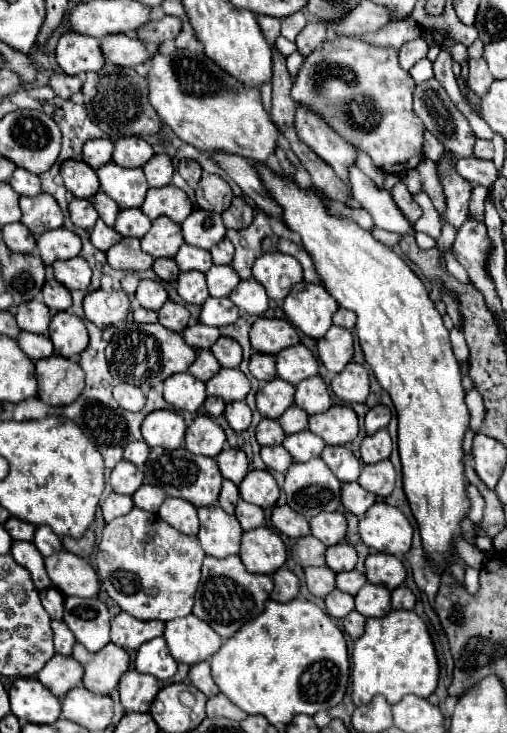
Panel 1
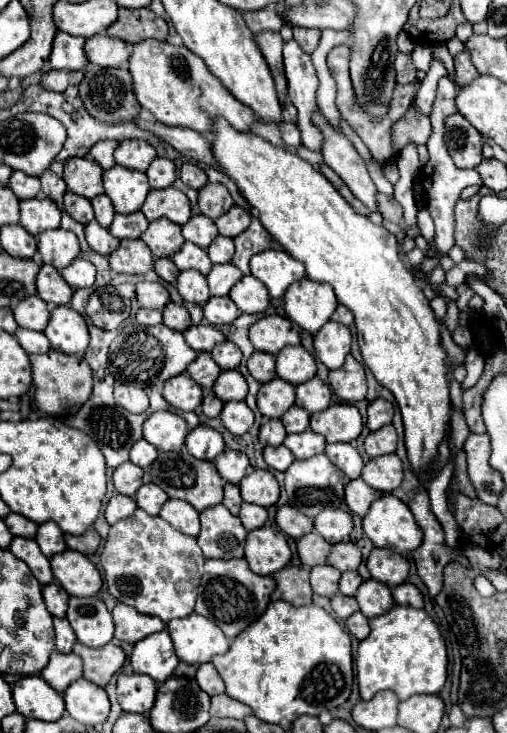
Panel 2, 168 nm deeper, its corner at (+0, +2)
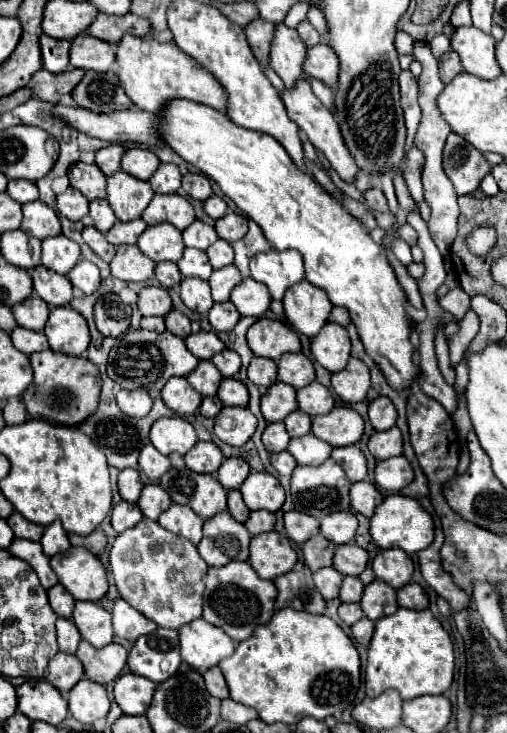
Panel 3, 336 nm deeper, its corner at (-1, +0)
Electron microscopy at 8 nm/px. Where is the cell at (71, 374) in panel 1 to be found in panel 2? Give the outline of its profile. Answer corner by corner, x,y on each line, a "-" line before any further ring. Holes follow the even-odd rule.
49,350
45,354
33,354
31,366
33,366
33,400
39,412
57,418
69,416
71,412
77,412
91,396
93,376
83,356

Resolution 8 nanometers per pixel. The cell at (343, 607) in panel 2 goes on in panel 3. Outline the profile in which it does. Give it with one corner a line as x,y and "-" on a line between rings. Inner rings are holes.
340,604
340,608
338,608
338,616
340,616
340,620
342,620
344,624
352,626
352,624
358,622
364,614
362,614
360,604

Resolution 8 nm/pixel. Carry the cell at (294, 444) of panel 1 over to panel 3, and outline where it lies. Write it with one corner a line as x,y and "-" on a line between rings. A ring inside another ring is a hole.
306,434
300,438
292,438
288,444
288,452
296,458
298,464
322,464
330,452
332,446
324,440
318,440
314,434

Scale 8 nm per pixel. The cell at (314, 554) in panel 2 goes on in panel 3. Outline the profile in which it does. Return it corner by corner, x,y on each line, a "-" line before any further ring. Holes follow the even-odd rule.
322,534
312,536
308,542
302,544
302,554
304,554
304,564
332,564
336,546
328,542

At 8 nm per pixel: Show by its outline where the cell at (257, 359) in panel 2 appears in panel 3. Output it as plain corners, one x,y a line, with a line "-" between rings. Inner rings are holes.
254,356
248,366
248,380
254,382
258,388
266,390
276,382
276,362
270,358

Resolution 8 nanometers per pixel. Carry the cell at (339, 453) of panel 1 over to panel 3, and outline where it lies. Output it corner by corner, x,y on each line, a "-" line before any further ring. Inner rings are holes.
342,446
332,450
332,458
342,466
350,482
360,482
364,480
368,468
366,468
366,458
356,446

